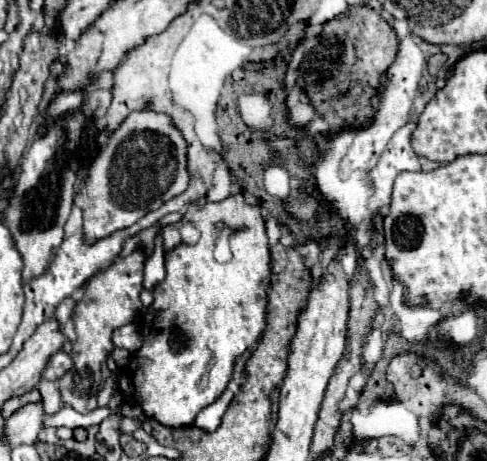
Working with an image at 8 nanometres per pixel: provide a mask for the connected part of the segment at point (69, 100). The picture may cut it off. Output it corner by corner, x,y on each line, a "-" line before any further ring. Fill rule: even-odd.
67,92
67,94
57,94
49,106
45,108
45,114
49,120
65,114
65,112
73,112
75,108
79,108
81,104
85,104
85,92

